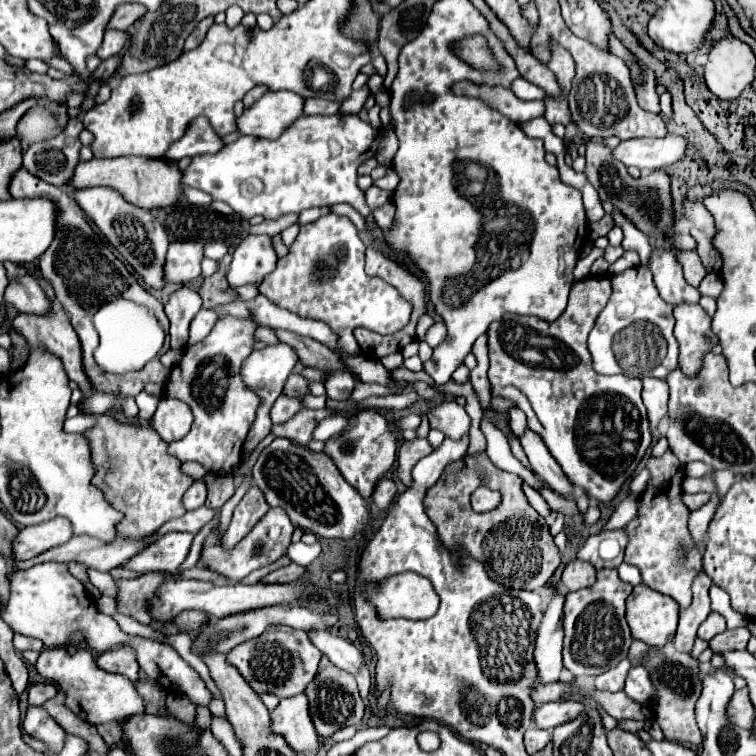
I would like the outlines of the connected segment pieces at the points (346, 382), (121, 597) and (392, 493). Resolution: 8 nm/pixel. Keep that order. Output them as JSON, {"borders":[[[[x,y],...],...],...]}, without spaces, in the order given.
{"borders":[[[[328,372],[324,386],[326,386],[328,398],[346,400],[348,396],[352,396],[352,392],[356,388],[356,380],[348,372]]],[[[144,574],[136,580],[117,579],[120,590],[117,600],[117,611],[132,616],[142,624],[150,624],[154,618],[146,610],[146,602],[152,600],[154,590],[164,582],[162,574]]],[[[380,478],[378,484],[374,486],[374,492],[372,492],[372,496],[370,496],[370,502],[372,502],[378,510],[388,510],[394,498],[396,498],[396,486],[392,484],[392,480]]]]}

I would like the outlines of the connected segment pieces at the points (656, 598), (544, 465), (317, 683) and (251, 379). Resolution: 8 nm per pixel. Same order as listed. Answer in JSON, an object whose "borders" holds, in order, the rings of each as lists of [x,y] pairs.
{"borders":[[[[644,584],[634,586],[632,594],[626,600],[626,618],[630,620],[632,638],[640,640],[652,648],[662,648],[666,642],[674,638],[676,626],[678,626],[678,602],[674,602],[670,596],[664,596],[660,592],[648,590]]],[[[526,430],[526,434],[520,436],[520,444],[522,444],[522,448],[524,448],[524,452],[526,452],[526,456],[528,456],[532,468],[536,472],[536,476],[542,478],[542,482],[550,490],[554,490],[554,492],[558,492],[558,494],[568,498],[574,492],[574,486],[566,478],[566,474],[562,472],[562,468],[554,460],[554,456],[550,456],[544,440],[536,432],[528,432]]],[[[324,654],[320,660],[320,666],[318,666],[318,674],[308,684],[304,694],[310,702],[310,716],[312,716],[312,722],[316,726],[316,732],[322,738],[330,738],[336,730],[340,730],[344,726],[356,726],[364,716],[364,700],[358,694],[354,676],[348,672],[342,672],[340,668],[330,664],[330,660]]],[[[282,342],[282,344],[276,344],[276,346],[266,346],[266,348],[262,348],[262,350],[254,350],[254,352],[244,360],[244,364],[242,364],[242,368],[240,368],[240,378],[242,378],[244,386],[250,388],[250,390],[260,398],[260,406],[258,406],[258,410],[256,410],[256,420],[254,420],[250,432],[248,432],[246,442],[244,442],[244,448],[246,448],[246,450],[252,452],[252,450],[258,446],[258,442],[264,440],[264,438],[270,434],[270,428],[272,428],[270,408],[272,408],[272,404],[276,402],[276,398],[282,394],[282,388],[284,388],[288,376],[292,374],[292,368],[296,366],[296,362],[298,362],[296,352],[294,352],[288,344],[284,344],[284,342]]]]}

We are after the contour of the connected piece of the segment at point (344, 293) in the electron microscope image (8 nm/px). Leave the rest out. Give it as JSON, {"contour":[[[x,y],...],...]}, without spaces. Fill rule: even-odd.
{"contour":[[[330,212],[318,218],[316,222],[304,224],[300,228],[300,234],[290,246],[288,254],[278,260],[276,270],[270,276],[266,276],[266,280],[262,282],[262,294],[268,300],[272,300],[276,306],[296,312],[300,318],[326,322],[332,328],[332,332],[338,334],[338,348],[348,356],[358,356],[360,348],[352,336],[354,328],[364,326],[378,334],[394,334],[402,326],[406,326],[406,320],[410,318],[410,304],[402,300],[402,296],[398,296],[394,288],[390,288],[388,284],[376,284],[376,280],[364,272],[364,250],[366,248],[358,236],[356,226],[346,216]]]}

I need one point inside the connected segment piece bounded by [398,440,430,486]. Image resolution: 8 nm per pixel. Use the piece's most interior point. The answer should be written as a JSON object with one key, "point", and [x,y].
{"point":[409,452]}

